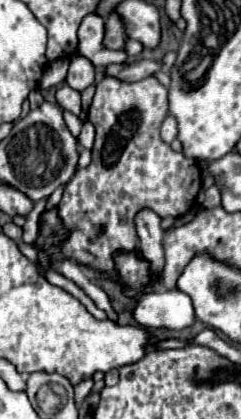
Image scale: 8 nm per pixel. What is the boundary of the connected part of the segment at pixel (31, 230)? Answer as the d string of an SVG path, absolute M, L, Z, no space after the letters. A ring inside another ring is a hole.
M45 199L37 201L37 203L35 203L35 209L33 209L33 213L27 217L27 221L25 221L25 225L23 225L23 241L25 241L25 243L31 243L31 245L33 245L33 241L35 241L37 238L37 221L39 219L39 215L41 215L41 211L43 211L43 207L45 207Z

